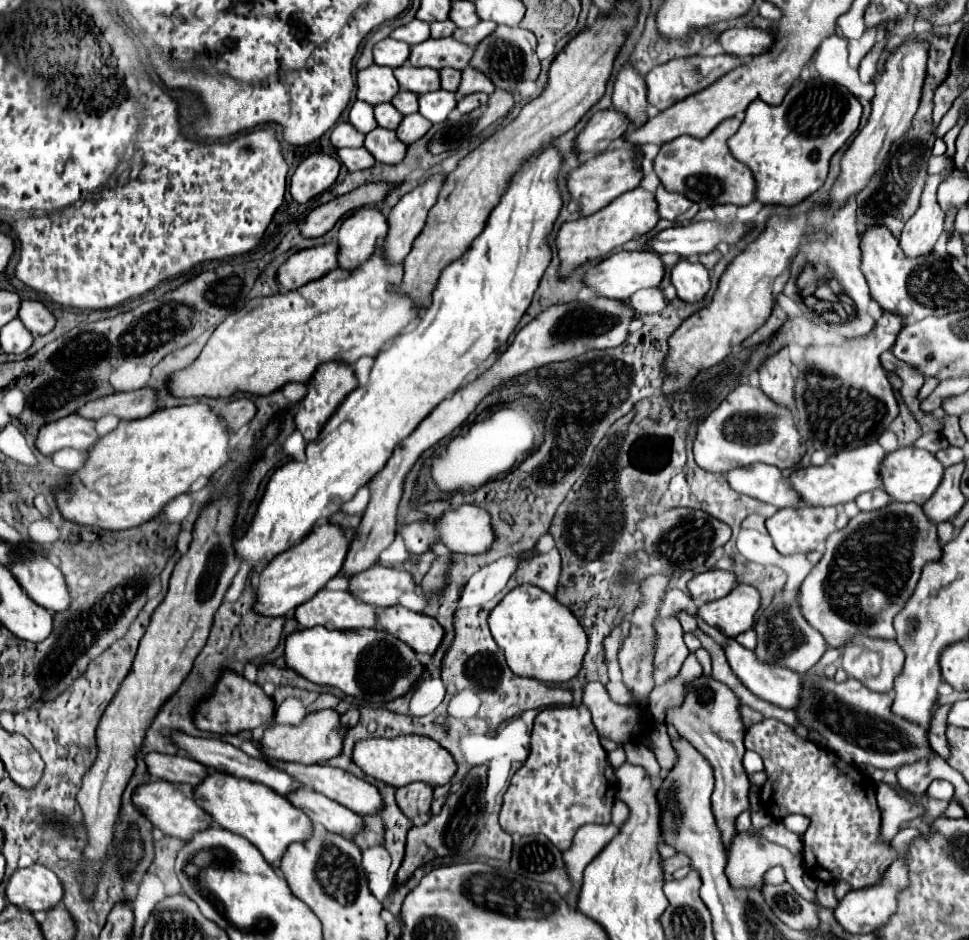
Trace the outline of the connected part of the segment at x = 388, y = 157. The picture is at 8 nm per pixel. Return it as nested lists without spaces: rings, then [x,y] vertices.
[[[376,127],[372,133],[366,135],[364,147],[374,155],[380,163],[400,163],[406,155],[406,145],[396,137],[394,131]]]

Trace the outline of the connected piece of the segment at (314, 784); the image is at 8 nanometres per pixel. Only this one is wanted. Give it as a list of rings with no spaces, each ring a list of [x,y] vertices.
[[[272,763],[272,765],[278,769],[284,769],[292,777],[298,777],[298,781],[304,781],[304,787],[310,787],[310,789],[338,801],[340,805],[352,809],[358,815],[364,815],[364,817],[366,815],[380,815],[384,811],[384,799],[382,799],[380,791],[372,783],[358,779],[358,777],[354,777],[342,769],[328,767],[328,765],[306,765],[304,767],[304,765],[296,765],[296,763]]]

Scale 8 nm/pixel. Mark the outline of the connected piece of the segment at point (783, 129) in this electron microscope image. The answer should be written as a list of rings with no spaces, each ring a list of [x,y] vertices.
[[[814,77],[806,83],[794,83],[776,107],[764,101],[750,103],[746,119],[738,133],[728,139],[728,147],[754,173],[756,199],[792,207],[824,185],[830,157],[858,129],[860,117],[862,105],[846,87]]]

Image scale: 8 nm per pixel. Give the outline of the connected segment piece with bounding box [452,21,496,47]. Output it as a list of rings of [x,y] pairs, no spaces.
[[[480,21],[472,29],[456,29],[452,37],[458,39],[458,41],[464,41],[470,47],[476,47],[484,37],[488,37],[488,33],[492,33],[492,29],[496,29],[496,23],[492,23],[492,21]]]

